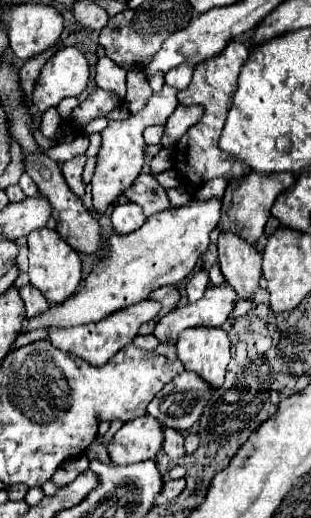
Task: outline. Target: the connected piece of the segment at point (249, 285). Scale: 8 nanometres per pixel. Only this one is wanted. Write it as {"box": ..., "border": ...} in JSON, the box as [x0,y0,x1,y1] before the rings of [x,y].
{"box":[217,233,261,297],"border":[[[219,233],[217,237],[219,265],[225,279],[239,297],[253,297],[261,279],[261,253],[235,233]]]}

